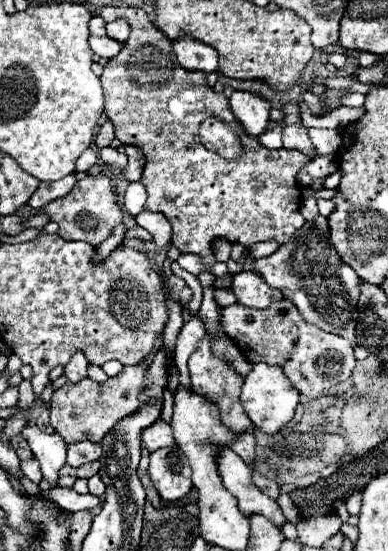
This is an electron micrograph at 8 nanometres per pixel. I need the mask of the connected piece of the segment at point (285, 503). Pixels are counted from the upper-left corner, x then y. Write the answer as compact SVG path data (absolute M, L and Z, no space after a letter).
M281 493L281 495L279 495L279 499L277 499L277 503L279 503L279 507L281 507L281 511L283 511L285 519L289 519L293 525L297 525L301 517L299 517L299 513L297 513L297 509L295 509L295 505L293 505L291 497L289 497L287 493Z

